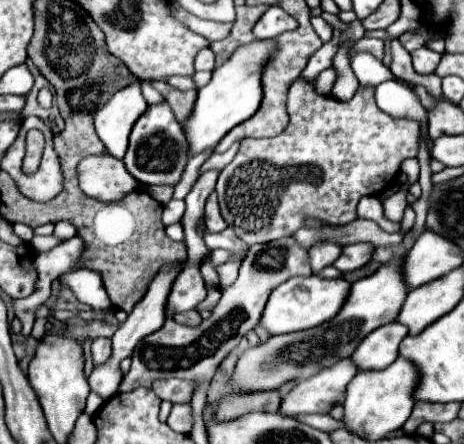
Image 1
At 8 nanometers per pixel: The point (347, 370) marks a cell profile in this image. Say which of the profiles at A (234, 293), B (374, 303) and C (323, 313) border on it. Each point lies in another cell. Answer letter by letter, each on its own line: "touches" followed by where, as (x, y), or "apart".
A: apart
B: touches (323, 368)
C: apart

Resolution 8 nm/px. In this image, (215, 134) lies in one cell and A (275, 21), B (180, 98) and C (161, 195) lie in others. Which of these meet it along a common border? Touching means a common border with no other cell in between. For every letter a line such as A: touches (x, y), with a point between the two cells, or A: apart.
A: touches (264, 39)
B: touches (192, 107)
C: apart

